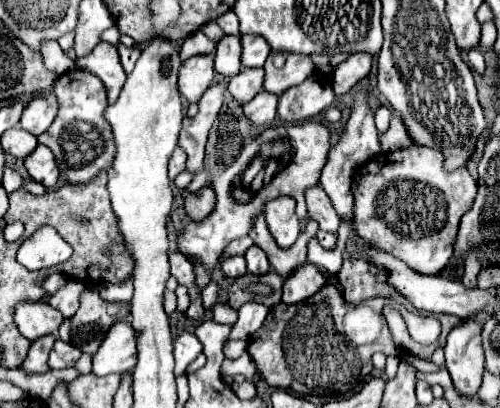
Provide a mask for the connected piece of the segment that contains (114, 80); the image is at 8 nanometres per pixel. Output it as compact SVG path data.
M99 42L91 54L83 56L83 58L77 58L75 64L83 70L89 70L93 72L95 76L101 78L101 82L105 84L107 88L107 98L109 98L109 104L113 104L117 98L119 98L119 90L123 88L125 84L125 72L121 68L121 62L119 62L119 54L117 54L117 48L113 44L107 44L107 42Z

